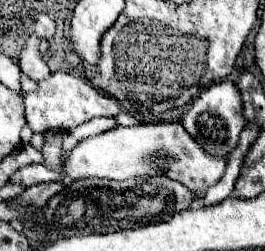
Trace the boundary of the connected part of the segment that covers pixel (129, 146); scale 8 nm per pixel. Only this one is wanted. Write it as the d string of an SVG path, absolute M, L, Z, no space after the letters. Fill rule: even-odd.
M157 122L157 124L139 124L129 128L117 126L99 136L85 138L69 154L65 168L71 180L79 180L87 176L109 178L109 180L129 180L139 176L163 174L173 180L179 180L193 192L203 192L221 180L227 168L227 160L229 158L207 154L201 148L201 144L187 134L181 122L175 122L175 124Z

